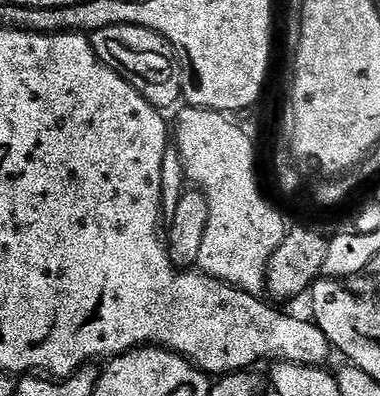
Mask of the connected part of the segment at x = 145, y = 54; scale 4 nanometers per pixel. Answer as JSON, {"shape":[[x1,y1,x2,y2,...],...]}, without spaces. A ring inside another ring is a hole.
{"shape":[[112,26,91,35,95,56,127,84,134,86,152,106,166,108,183,98,183,85,177,79,177,62,173,45,163,36,138,26]]}

